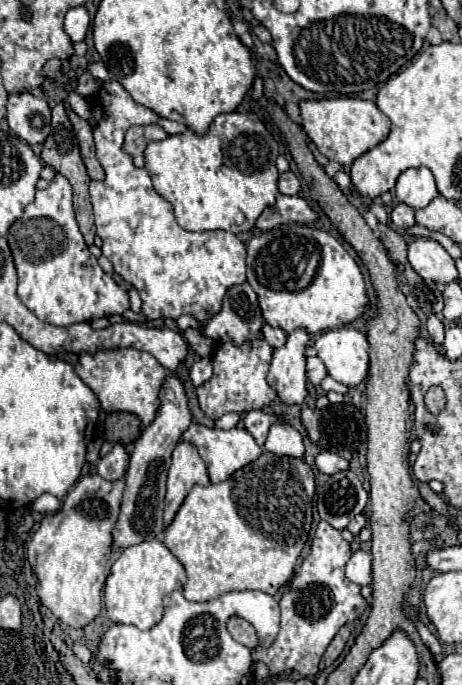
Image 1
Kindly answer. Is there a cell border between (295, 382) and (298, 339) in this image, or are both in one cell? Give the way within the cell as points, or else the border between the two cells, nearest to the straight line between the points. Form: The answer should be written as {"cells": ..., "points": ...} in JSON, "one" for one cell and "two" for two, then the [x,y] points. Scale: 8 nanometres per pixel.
{"cells":"one","points":[[298,361]]}

